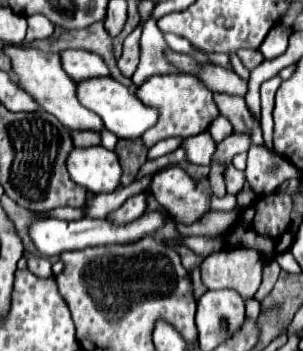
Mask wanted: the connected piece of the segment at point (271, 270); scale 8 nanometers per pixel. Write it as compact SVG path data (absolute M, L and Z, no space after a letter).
M267 260L265 270L263 270L263 282L261 282L261 286L259 286L257 294L255 294L257 300L263 300L263 298L271 292L273 284L275 284L275 280L277 280L277 276L279 276L279 270L281 270L281 268L279 268L279 264L277 264L275 260Z

